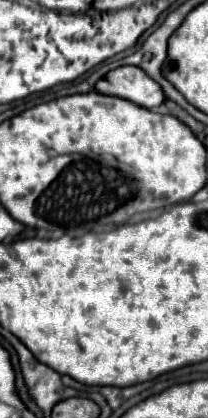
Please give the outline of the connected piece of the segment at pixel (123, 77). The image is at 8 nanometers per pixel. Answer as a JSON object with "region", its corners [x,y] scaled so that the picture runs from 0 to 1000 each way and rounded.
{"region":[[[572,160],[524,170],[466,194],[457,218],[611,237],[697,261],[745,261],[793,242],[774,208],[668,160]]]}

